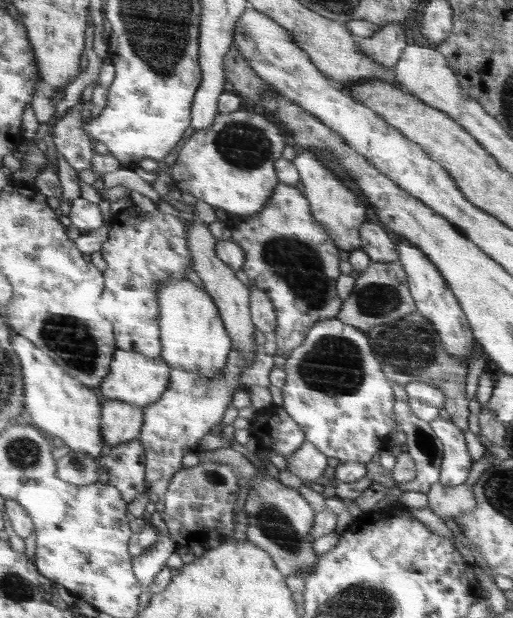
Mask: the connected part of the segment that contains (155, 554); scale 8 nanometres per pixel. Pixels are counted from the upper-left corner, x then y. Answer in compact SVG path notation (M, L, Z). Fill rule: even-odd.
M164 533L160 534L160 541L148 552L140 557L136 557L134 562L135 571L138 579L149 587L155 582L155 579L162 573L162 570L168 565L172 553L178 548L173 538L166 537Z

